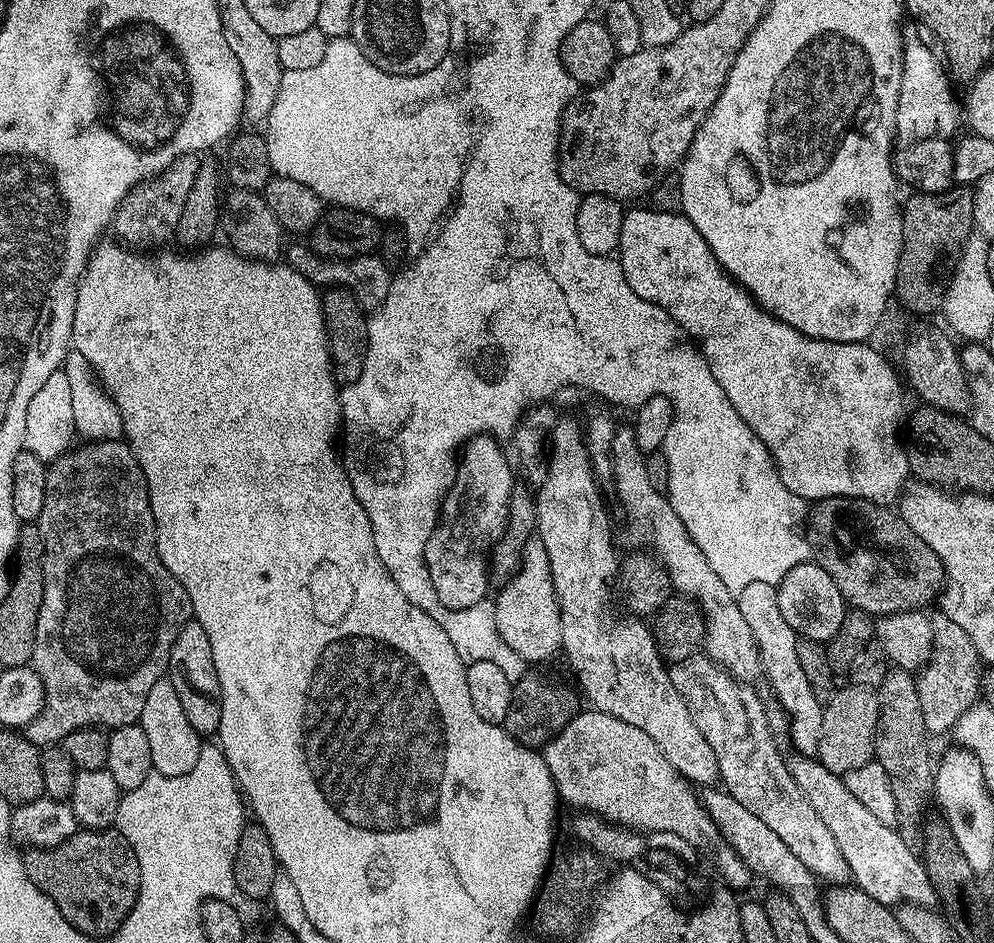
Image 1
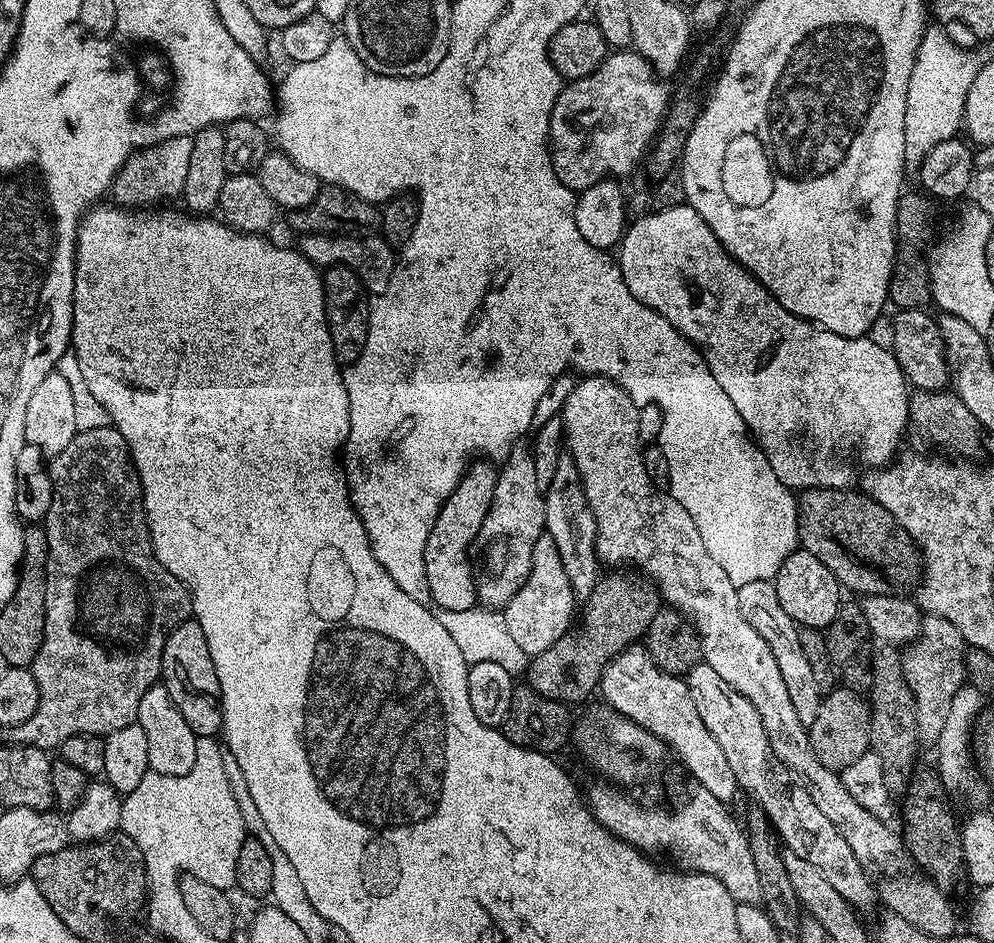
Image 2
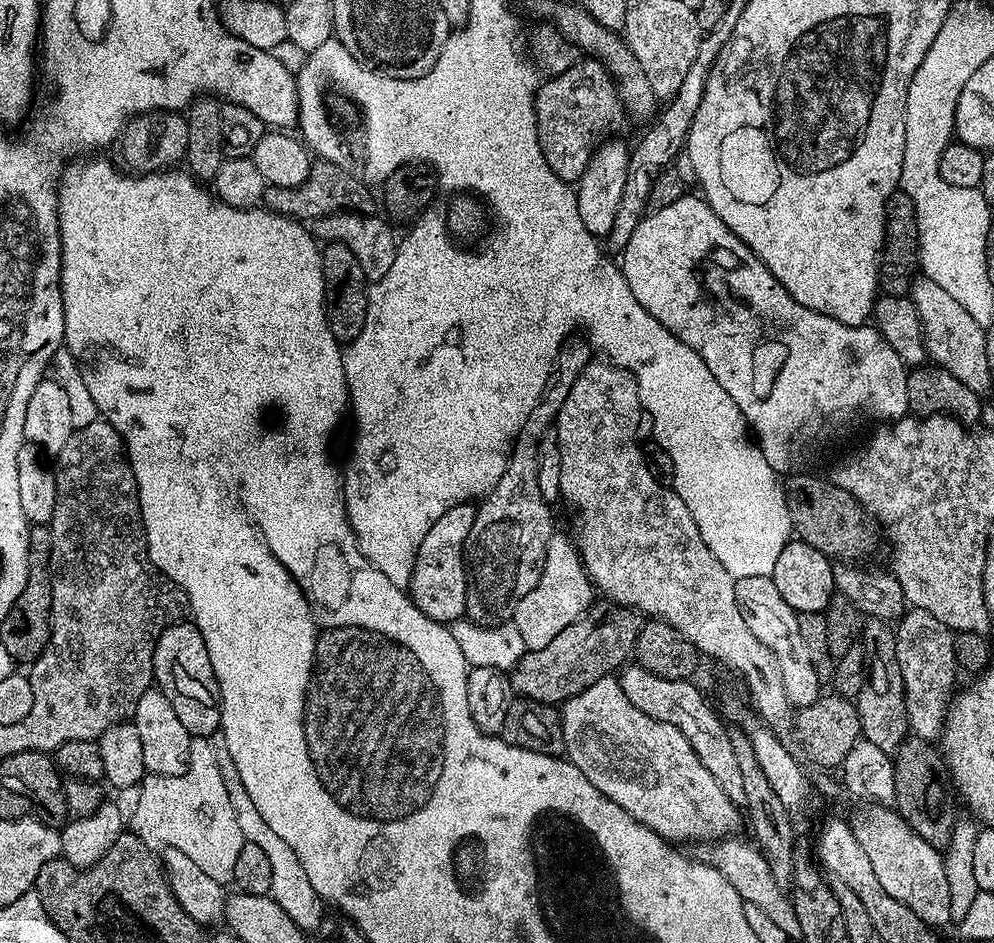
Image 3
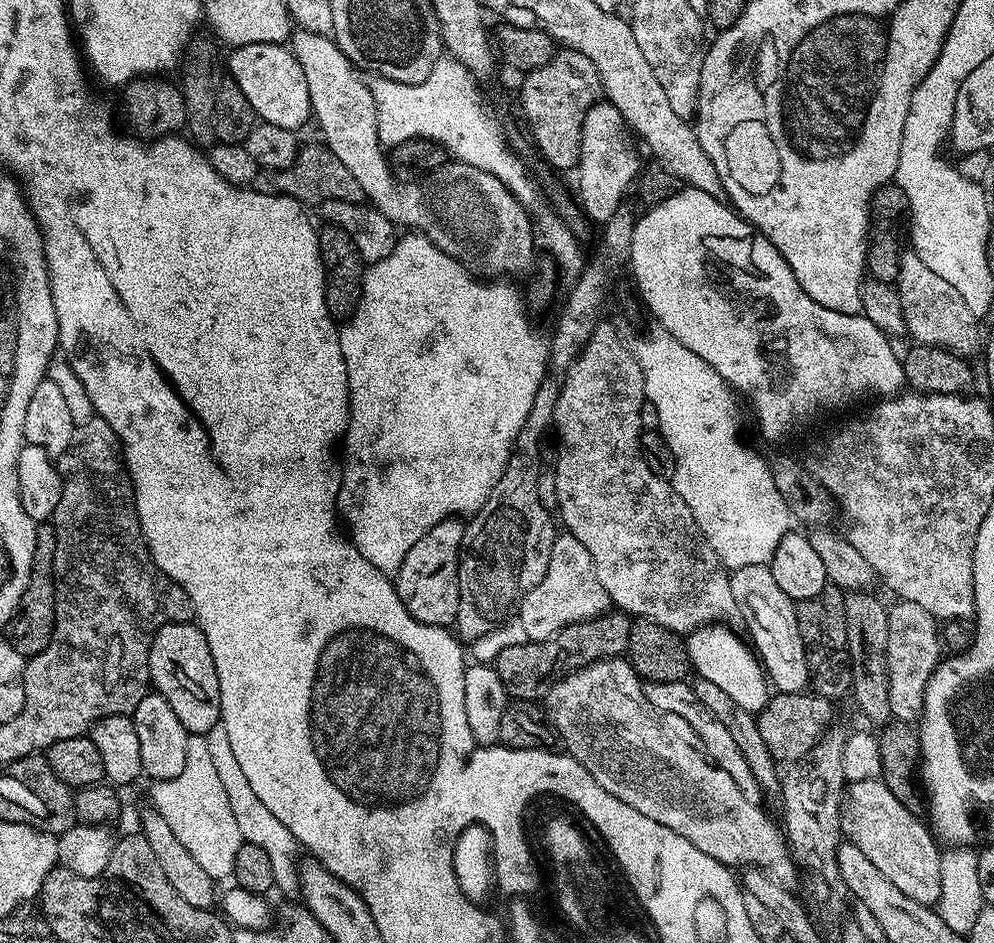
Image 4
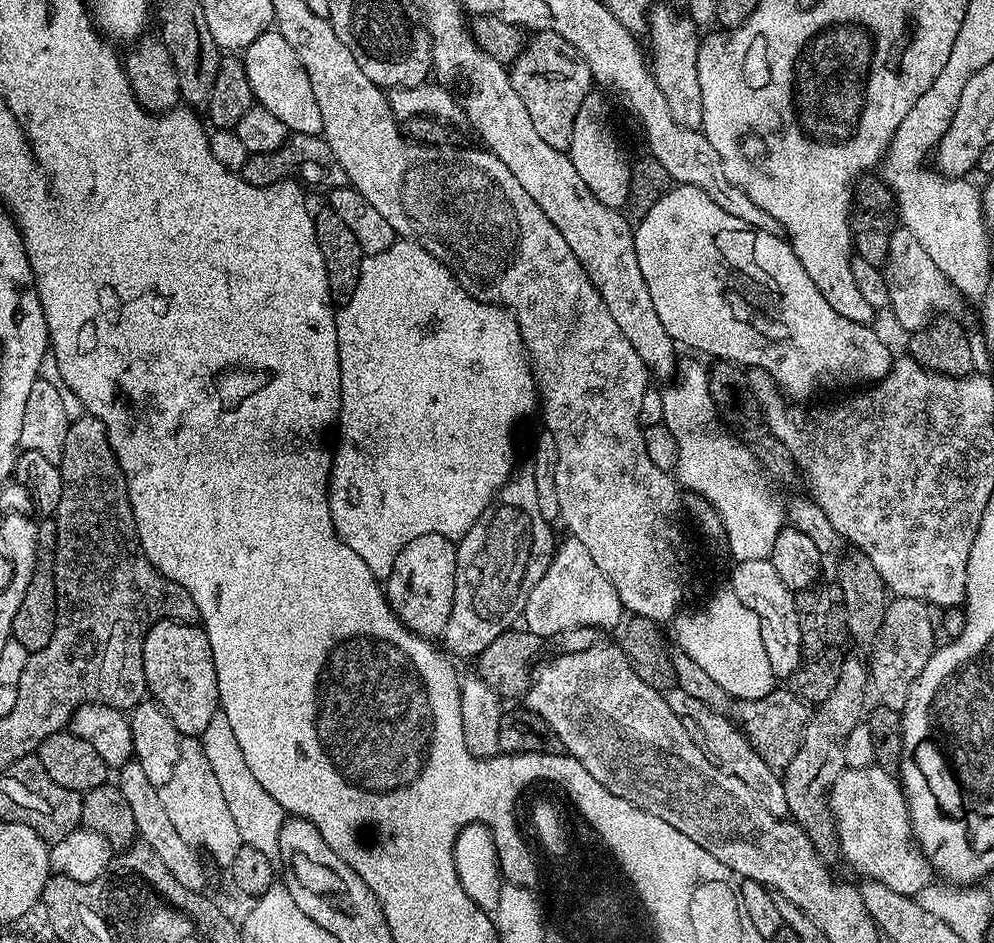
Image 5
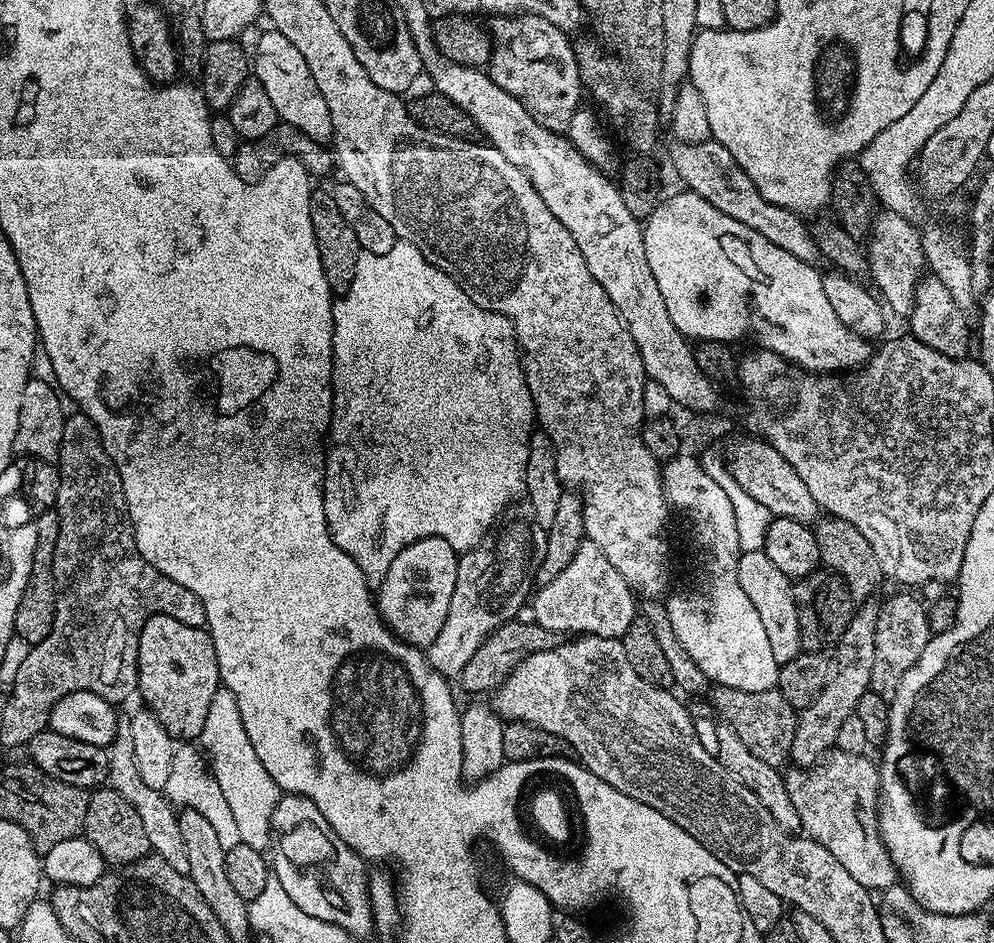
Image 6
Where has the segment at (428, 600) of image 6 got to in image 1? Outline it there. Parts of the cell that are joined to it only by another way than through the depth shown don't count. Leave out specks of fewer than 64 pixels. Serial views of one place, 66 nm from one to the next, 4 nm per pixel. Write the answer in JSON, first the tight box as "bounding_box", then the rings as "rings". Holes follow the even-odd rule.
{"bounding_box":[426,434,514,612],"rings":[[[485,434],[476,436],[464,445],[458,456],[456,480],[440,505],[440,518],[430,534],[430,542],[426,542],[426,570],[430,570],[430,582],[434,582],[438,602],[442,602],[442,606],[450,606],[456,612],[485,603],[487,596],[484,595],[488,592],[488,576],[490,577],[490,560],[486,554],[491,553],[493,543],[504,535],[504,530],[508,527],[508,511],[514,485],[512,468],[508,465],[500,444],[497,437]]]}

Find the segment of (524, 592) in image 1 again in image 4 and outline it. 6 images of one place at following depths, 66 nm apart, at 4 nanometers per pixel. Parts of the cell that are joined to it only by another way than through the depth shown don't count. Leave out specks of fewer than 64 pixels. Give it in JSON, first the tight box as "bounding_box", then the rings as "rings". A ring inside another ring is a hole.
{"bounding_box":[518,530,609,640],"rings":[[[564,530],[557,535],[550,550],[550,566],[546,566],[542,582],[526,594],[518,609],[518,617],[520,628],[528,640],[551,640],[566,626],[603,616],[609,608],[608,595],[606,590],[602,590],[602,582],[598,582],[598,574],[586,546]]]}

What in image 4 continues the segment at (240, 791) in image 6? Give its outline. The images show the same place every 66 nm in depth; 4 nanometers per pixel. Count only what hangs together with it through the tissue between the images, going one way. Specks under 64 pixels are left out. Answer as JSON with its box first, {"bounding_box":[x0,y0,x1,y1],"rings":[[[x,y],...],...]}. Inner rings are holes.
{"bounding_box":[206,726,300,897],"rings":[[[223,726],[211,728],[206,734],[206,739],[210,746],[210,759],[214,761],[214,767],[218,769],[218,778],[226,790],[230,810],[234,810],[241,841],[266,850],[267,856],[270,857],[270,867],[274,869],[275,891],[295,897],[300,890],[296,839],[290,834],[290,830],[286,830],[286,826],[282,826],[282,822],[278,822],[278,818],[274,818],[274,814],[270,814],[270,810],[266,810],[266,806],[262,806],[262,801],[258,798],[258,794],[254,794],[250,782],[246,782],[246,774],[242,774],[242,766],[238,766],[238,758],[234,758],[234,750],[230,750],[230,738],[226,738],[226,730]]]}

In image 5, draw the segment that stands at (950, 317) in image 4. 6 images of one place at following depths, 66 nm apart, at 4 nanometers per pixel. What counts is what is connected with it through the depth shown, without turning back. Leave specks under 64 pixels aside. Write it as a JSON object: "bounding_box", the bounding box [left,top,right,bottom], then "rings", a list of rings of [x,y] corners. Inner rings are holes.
{"bounding_box":[884,226,962,334],"rings":[[[900,226],[893,229],[884,273],[889,294],[888,308],[893,318],[908,331],[908,334],[915,334],[921,328],[928,327],[933,319],[941,314],[955,313],[955,308],[962,302],[958,289],[938,266],[934,265],[930,254],[923,249],[909,228]]]}

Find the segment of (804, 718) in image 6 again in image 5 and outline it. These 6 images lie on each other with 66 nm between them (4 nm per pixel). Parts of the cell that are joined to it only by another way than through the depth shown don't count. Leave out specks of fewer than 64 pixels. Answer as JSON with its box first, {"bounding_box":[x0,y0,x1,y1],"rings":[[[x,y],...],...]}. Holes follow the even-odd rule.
{"bounding_box":[782,654,870,857],"rings":[[[851,654],[845,655],[842,662],[841,674],[838,675],[837,685],[830,691],[830,696],[822,701],[818,707],[809,715],[808,725],[802,734],[802,742],[798,754],[782,770],[784,789],[786,790],[786,802],[788,803],[788,816],[808,835],[812,845],[816,847],[821,856],[831,857],[831,852],[837,851],[836,826],[832,818],[832,812],[828,808],[828,792],[832,789],[832,784],[845,770],[844,747],[846,738],[850,735],[850,730],[858,726],[865,719],[866,707],[864,699],[870,696],[869,665],[859,660]]]}

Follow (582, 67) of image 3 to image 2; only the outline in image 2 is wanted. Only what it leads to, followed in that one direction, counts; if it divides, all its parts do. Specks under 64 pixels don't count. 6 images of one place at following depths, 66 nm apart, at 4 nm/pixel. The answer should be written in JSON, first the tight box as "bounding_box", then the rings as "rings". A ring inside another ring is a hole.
{"bounding_box":[548,50,669,193],"rings":[[[616,50],[598,70],[561,87],[550,114],[548,138],[554,174],[571,192],[582,193],[600,180],[623,178],[639,166],[669,114],[668,88],[663,83],[667,84],[639,52]]]}

